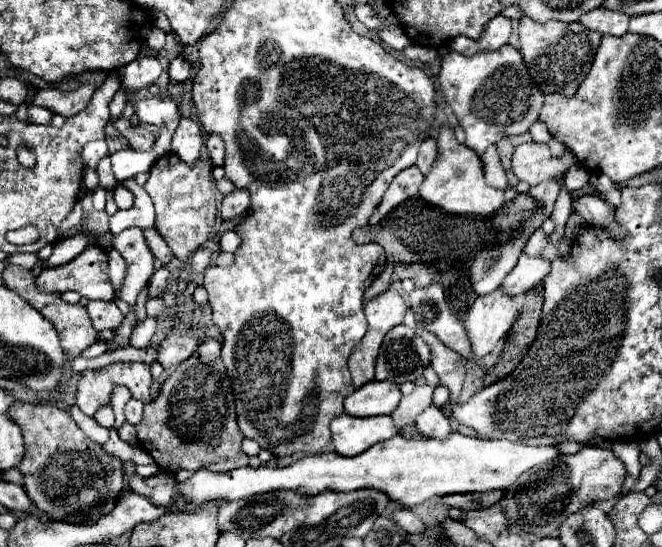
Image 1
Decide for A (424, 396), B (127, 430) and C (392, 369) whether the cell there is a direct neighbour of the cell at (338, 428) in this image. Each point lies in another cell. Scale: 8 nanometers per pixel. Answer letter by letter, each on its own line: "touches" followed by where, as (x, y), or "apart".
A: touches (393, 424)
B: apart
C: apart

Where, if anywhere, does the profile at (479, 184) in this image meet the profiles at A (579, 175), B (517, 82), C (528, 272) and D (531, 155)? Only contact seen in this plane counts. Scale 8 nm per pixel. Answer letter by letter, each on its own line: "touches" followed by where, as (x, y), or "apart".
A: apart
B: touches (471, 149)
C: apart
D: apart

